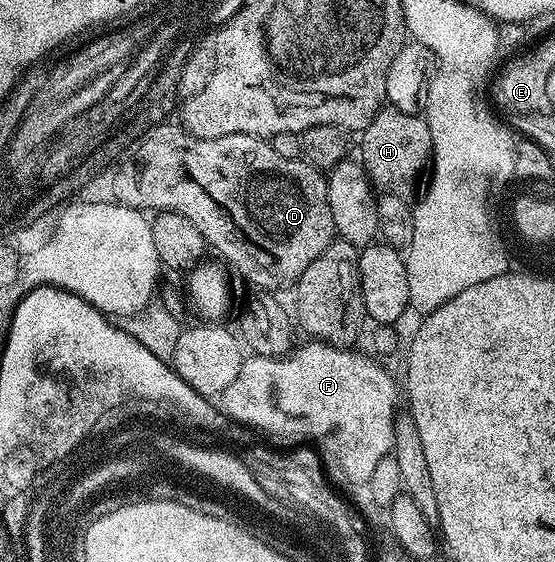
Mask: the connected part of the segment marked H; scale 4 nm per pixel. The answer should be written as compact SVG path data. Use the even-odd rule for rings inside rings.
M387 105L380 108L359 139L359 161L366 169L367 177L384 192L393 193L409 186L428 166L433 155L432 134L426 120L419 115L407 114L396 107Z

